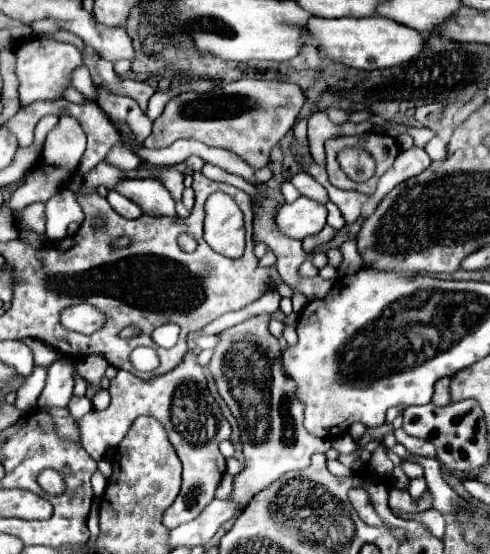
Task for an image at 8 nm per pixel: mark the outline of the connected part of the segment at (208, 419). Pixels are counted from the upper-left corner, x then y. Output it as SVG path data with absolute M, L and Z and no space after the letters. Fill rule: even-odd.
M189 350L185 354L183 364L179 364L175 372L167 372L167 376L157 376L155 380L141 380L127 370L119 370L117 376L111 378L109 394L111 404L107 410L93 410L77 422L81 430L81 446L95 460L101 460L107 448L115 448L123 440L137 416L147 414L157 418L183 462L183 486L173 506L165 512L163 524L171 530L199 516L215 498L215 488L225 474L225 458L219 452L219 442L231 436L231 426L221 414L215 398L209 394L203 368L197 364L193 352Z

